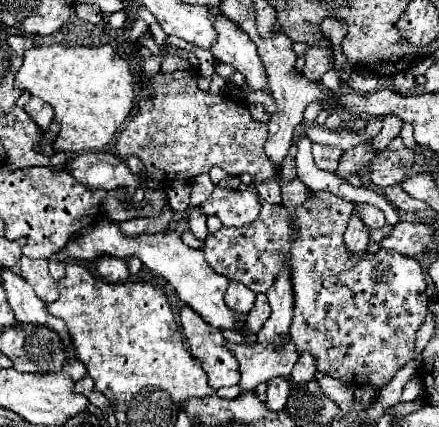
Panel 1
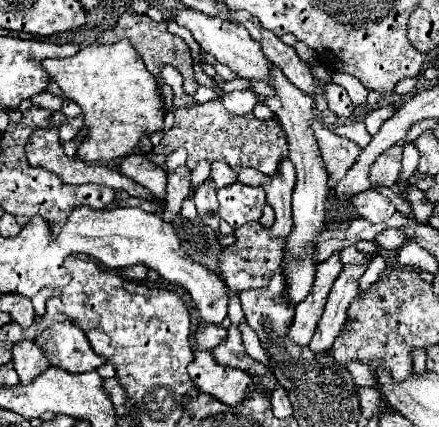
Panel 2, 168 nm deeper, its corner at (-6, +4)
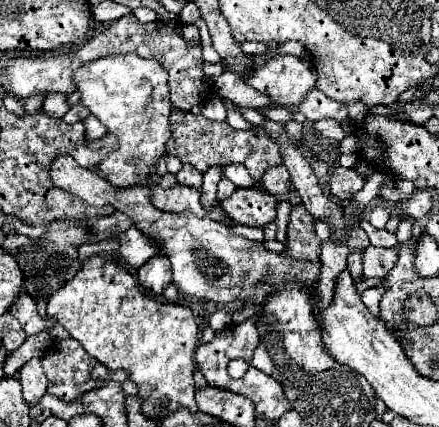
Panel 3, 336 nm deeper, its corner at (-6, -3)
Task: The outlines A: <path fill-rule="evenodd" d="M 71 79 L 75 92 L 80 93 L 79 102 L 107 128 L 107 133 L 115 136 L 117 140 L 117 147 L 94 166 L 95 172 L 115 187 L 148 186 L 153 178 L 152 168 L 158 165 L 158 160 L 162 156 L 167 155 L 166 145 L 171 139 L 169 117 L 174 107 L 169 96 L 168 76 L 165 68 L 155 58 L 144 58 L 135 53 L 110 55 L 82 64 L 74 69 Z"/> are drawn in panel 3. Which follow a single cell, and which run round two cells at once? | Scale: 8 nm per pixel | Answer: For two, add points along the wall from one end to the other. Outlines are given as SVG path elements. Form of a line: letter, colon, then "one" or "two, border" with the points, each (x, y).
A: one

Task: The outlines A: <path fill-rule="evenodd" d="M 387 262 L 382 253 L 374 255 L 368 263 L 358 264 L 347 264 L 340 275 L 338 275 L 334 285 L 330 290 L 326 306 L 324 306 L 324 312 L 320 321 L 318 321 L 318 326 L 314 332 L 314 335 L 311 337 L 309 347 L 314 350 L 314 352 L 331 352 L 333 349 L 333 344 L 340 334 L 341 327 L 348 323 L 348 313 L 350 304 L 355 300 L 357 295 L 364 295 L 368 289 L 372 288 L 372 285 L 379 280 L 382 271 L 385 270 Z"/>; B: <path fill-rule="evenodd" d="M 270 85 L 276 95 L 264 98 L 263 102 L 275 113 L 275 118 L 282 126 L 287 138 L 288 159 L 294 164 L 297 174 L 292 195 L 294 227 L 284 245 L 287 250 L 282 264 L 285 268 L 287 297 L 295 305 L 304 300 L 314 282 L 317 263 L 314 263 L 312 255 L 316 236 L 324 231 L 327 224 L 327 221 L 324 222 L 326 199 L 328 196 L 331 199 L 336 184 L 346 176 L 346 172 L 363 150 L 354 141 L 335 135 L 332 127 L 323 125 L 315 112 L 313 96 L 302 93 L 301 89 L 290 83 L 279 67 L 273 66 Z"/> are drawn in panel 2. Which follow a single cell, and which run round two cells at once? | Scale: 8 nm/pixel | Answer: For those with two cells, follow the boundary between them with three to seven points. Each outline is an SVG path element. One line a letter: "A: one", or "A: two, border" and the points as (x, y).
A: two, border (367, 263), (362, 276), (358, 280), (359, 293)
B: two, border (317, 116), (311, 122), (311, 128), (325, 163), (328, 177), (326, 186), (331, 193)

